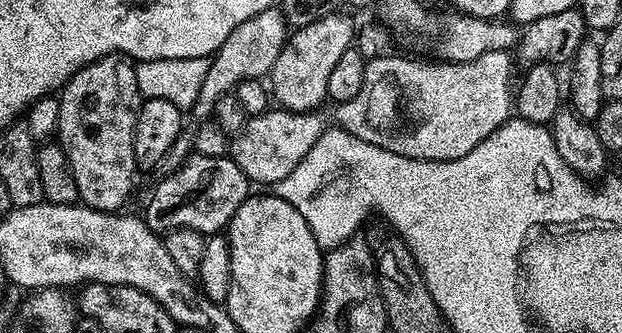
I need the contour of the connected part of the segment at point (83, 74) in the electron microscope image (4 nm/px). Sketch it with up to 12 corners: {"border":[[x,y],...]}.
{"border":[[103,56],[58,93],[79,199],[118,213],[135,184],[135,64]]}

